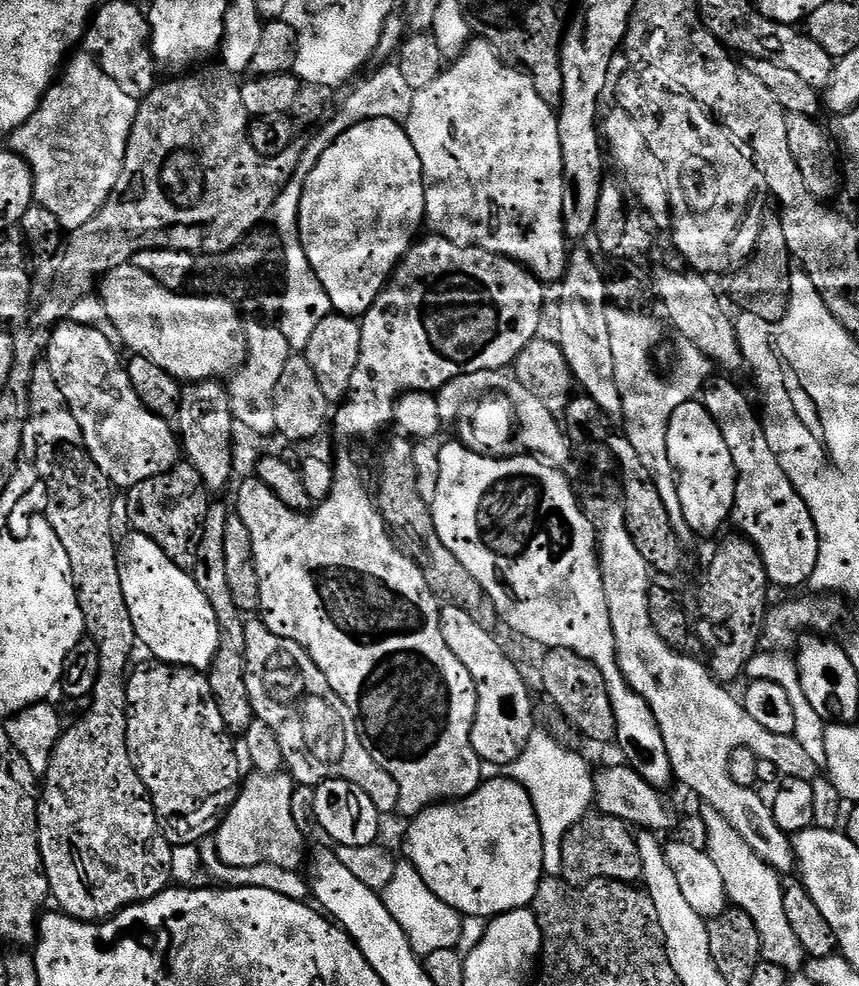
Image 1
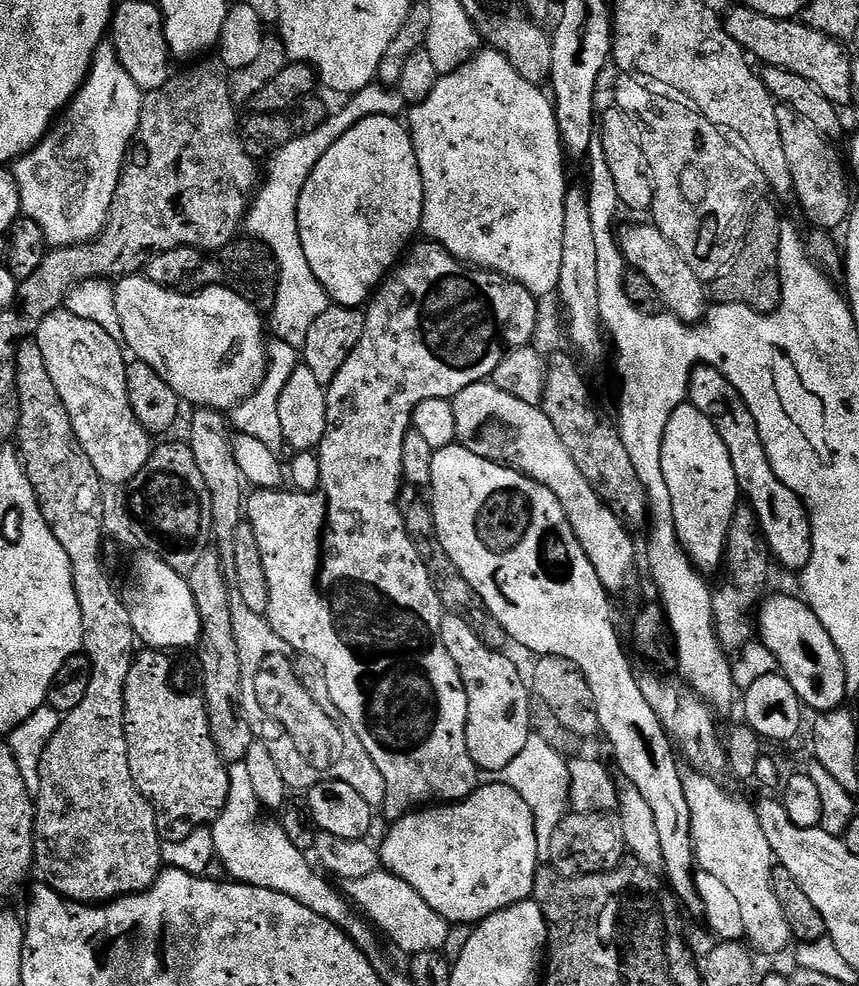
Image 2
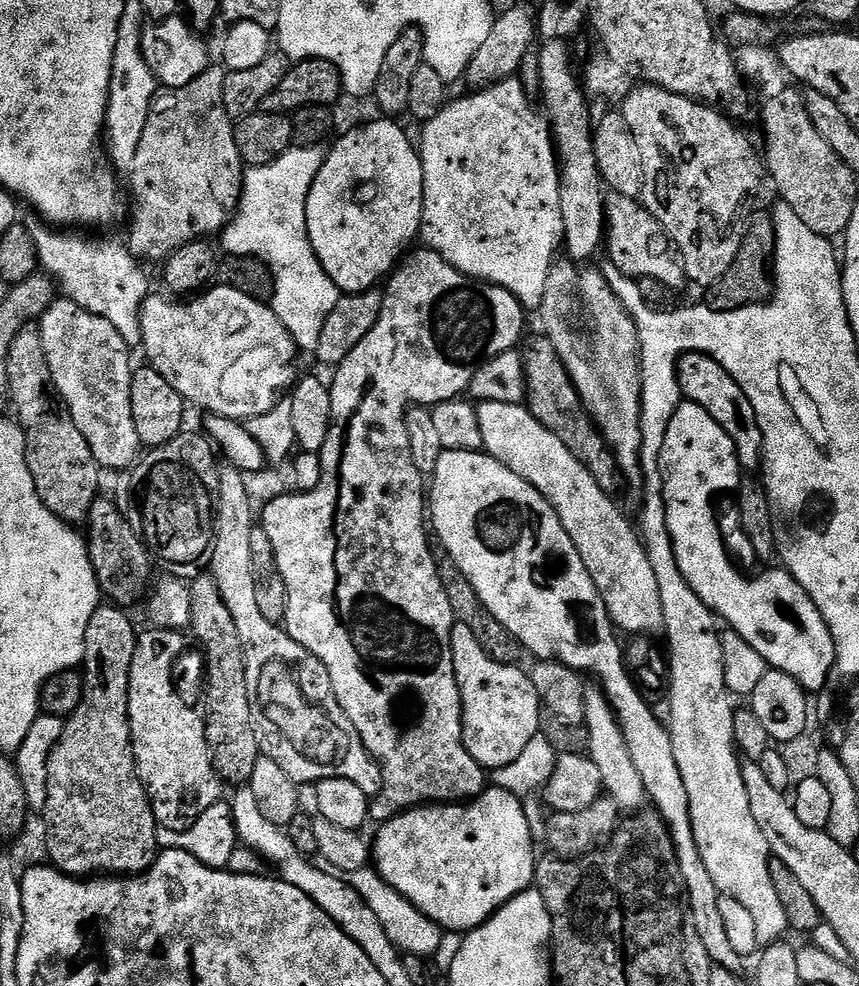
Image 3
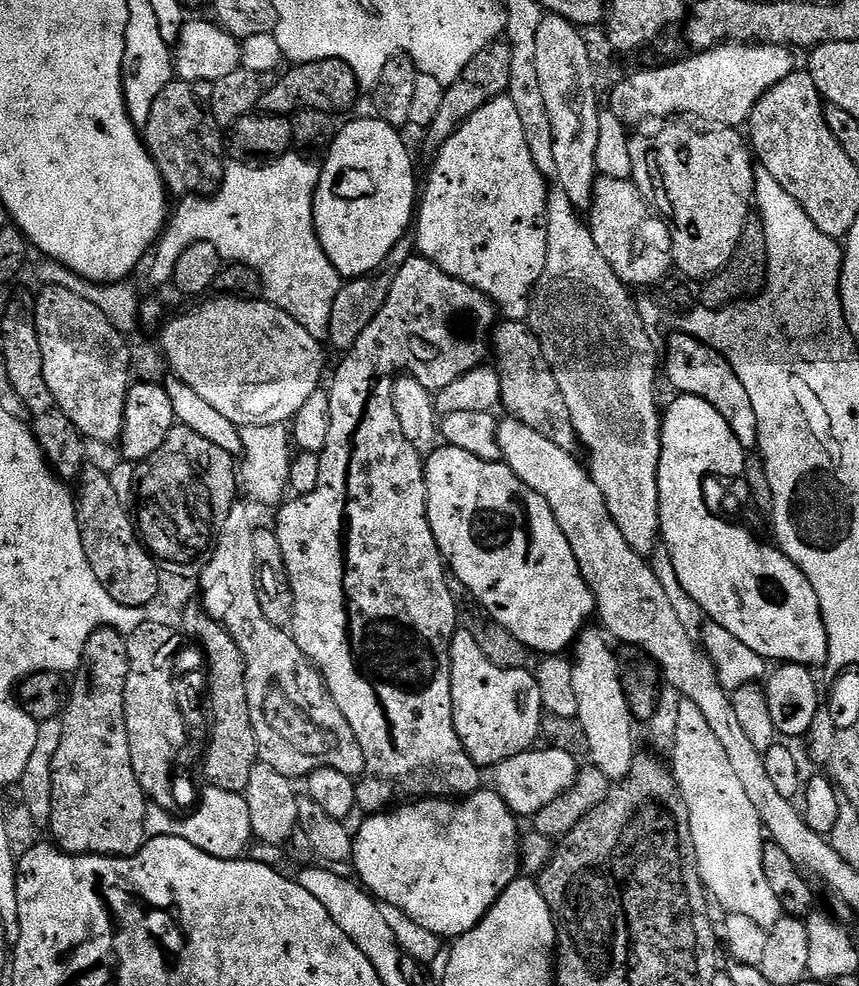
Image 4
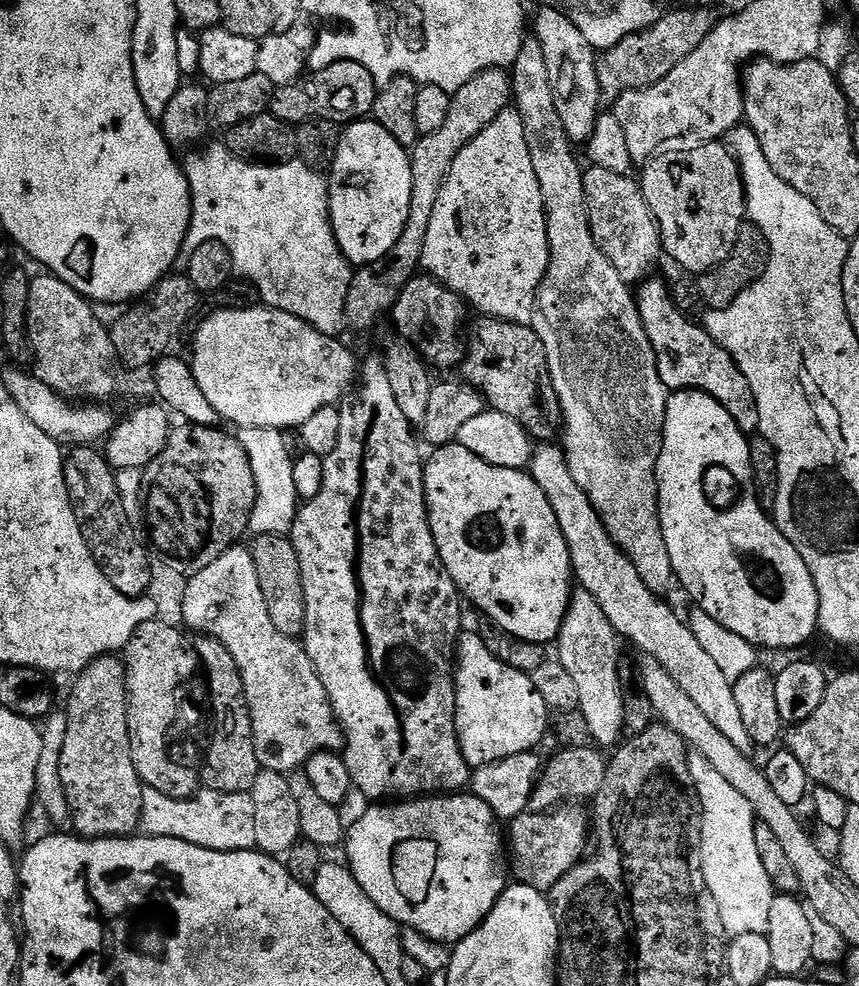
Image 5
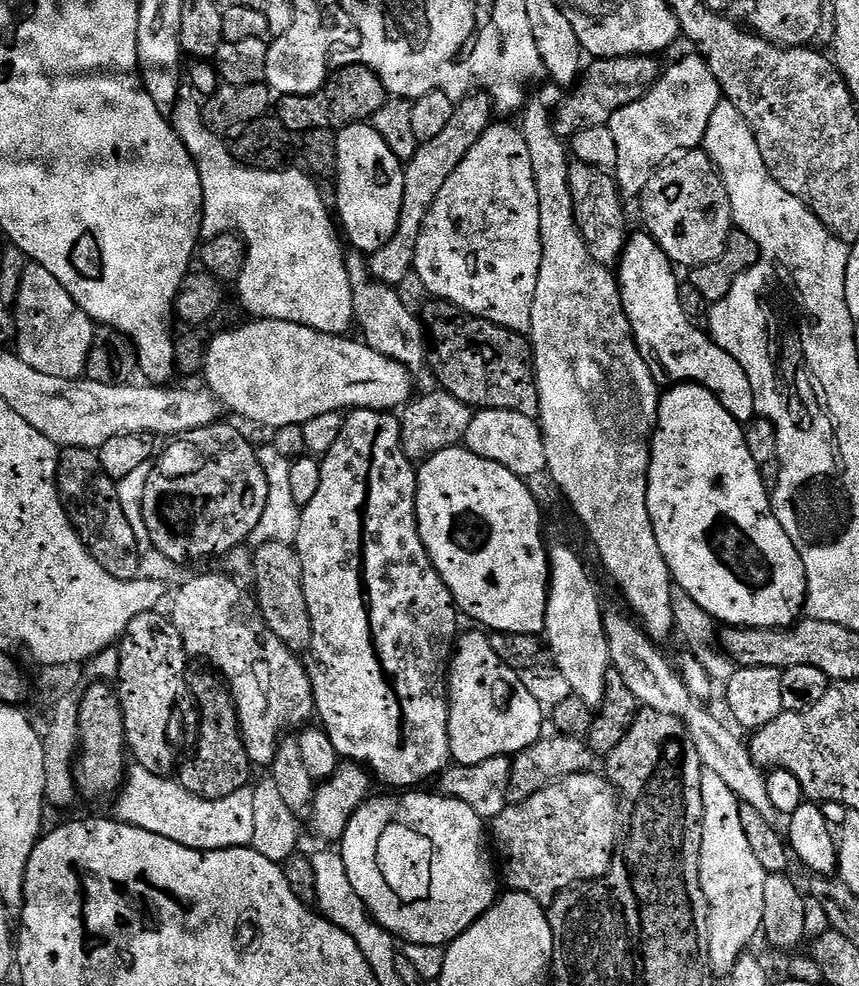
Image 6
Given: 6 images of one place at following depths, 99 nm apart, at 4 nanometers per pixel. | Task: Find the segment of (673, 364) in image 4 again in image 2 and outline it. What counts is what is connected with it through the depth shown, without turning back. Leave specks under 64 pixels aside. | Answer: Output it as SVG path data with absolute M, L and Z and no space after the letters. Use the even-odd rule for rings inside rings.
M701 364L692 371L688 400L698 410L702 410L702 414L709 416L718 434L722 434L722 442L726 442L726 450L730 450L736 477L740 480L741 493L760 519L764 537L772 547L775 563L779 567L781 564L784 568L803 570L812 558L812 524L808 520L808 509L804 501L774 474L766 446L760 437L758 422L754 414L750 414L742 394L738 394L721 369Z

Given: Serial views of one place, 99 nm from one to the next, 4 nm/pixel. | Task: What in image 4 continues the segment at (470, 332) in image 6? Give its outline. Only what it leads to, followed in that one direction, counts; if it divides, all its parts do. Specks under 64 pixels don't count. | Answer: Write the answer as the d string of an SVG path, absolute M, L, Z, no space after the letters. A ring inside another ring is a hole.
M505 319L496 327L492 337L494 349L494 367L500 374L502 394L500 402L511 419L530 426L530 430L538 430L542 438L550 438L554 446L561 450L575 453L578 448L574 418L570 418L570 409L566 406L566 398L562 398L562 390L558 390L558 378L554 378L554 370L542 350L540 340L531 327L523 320Z

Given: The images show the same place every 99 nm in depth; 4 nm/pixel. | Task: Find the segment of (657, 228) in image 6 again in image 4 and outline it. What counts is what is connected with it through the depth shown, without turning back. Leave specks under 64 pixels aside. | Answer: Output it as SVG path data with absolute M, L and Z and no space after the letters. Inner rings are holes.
M672 124L669 128L661 130L657 136L652 136L649 140L633 139L630 146L630 158L632 159L632 179L636 181L636 185L642 190L642 194L648 199L649 205L658 213L661 220L668 225L668 233L672 236L672 262L675 271L681 277L687 278L689 281L703 282L712 276L715 272L720 272L730 262L730 258L734 258L734 250L738 250L738 238L742 238L742 230L746 226L749 216L754 212L754 197L756 194L756 169L754 163L754 153L750 147L749 141L744 140L741 134L735 128L713 127L708 132L699 132L696 128L687 128L684 124Z

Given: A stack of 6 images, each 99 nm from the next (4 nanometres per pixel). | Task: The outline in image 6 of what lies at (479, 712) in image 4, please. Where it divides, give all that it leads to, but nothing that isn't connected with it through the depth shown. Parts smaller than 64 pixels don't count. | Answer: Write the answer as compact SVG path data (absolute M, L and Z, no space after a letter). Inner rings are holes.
M461 631L457 635L448 665L448 737L451 759L462 766L474 766L495 756L511 758L526 750L526 746L540 740L542 722L546 719L545 709L538 702L534 702L530 690L522 686L520 674L506 666L506 662L502 662L498 654L494 654L494 646L490 646L488 636L483 631L475 631Z

